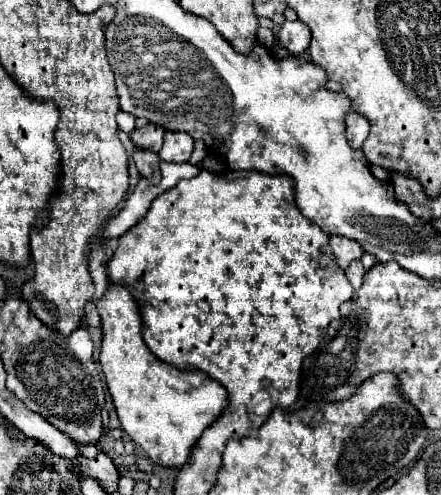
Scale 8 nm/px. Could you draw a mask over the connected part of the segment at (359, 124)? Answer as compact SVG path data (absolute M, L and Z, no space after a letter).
M352 110L348 114L348 120L346 120L346 130L348 130L348 142L352 148L362 148L364 140L368 138L368 132L370 132L370 124L368 120L364 120L364 116L356 116L356 112Z

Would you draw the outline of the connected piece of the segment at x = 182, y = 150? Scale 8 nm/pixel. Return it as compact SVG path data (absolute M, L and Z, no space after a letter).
M166 132L164 134L164 146L158 152L160 160L166 162L186 162L192 154L194 140L186 132Z

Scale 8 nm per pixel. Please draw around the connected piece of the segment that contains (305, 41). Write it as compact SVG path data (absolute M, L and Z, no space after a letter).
M296 20L296 22L284 22L282 28L280 28L280 36L278 36L278 46L286 48L290 54L298 56L302 52L306 52L308 44L310 44L310 38L312 38L312 32L310 28Z

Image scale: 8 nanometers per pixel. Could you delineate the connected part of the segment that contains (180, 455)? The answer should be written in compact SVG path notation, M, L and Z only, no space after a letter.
M108 286L98 300L98 314L102 318L100 364L122 428L154 464L180 468L202 432L228 406L226 388L200 370L184 372L158 360L142 340L140 310L122 286Z

